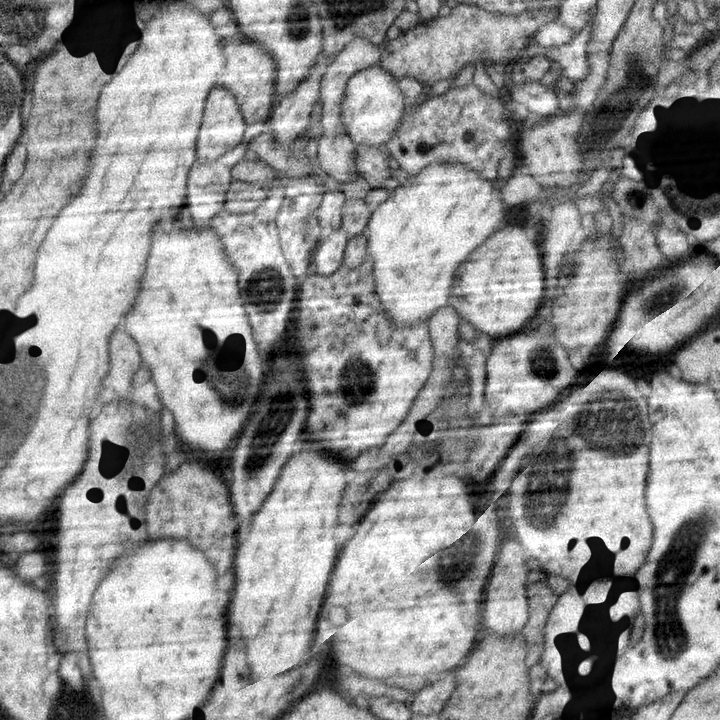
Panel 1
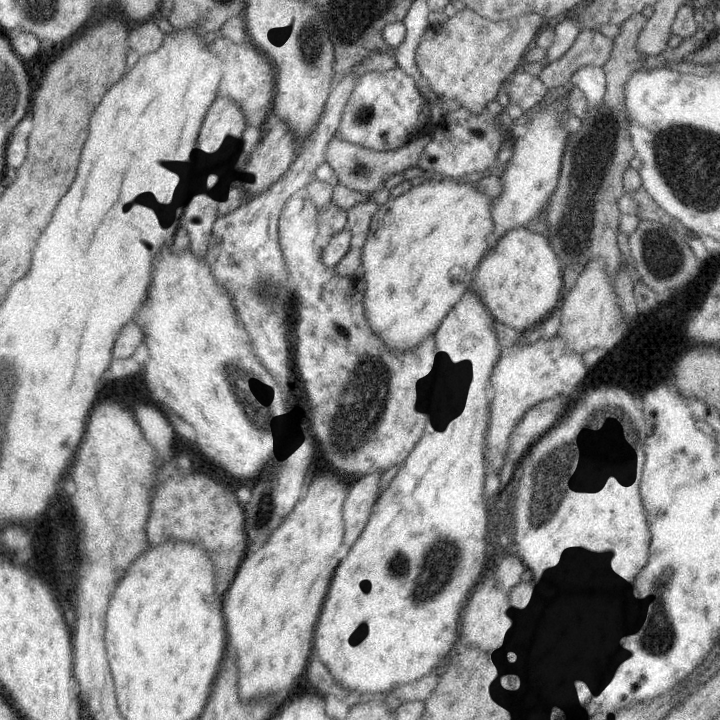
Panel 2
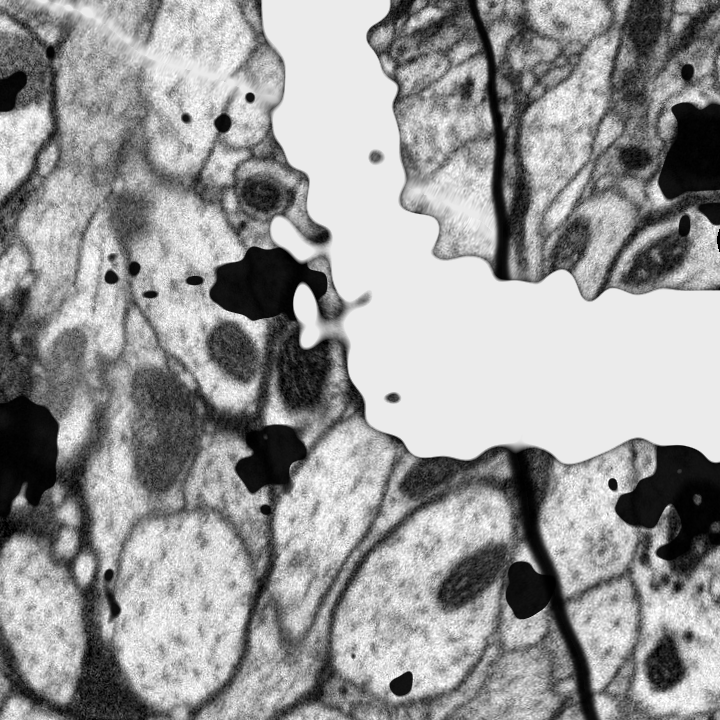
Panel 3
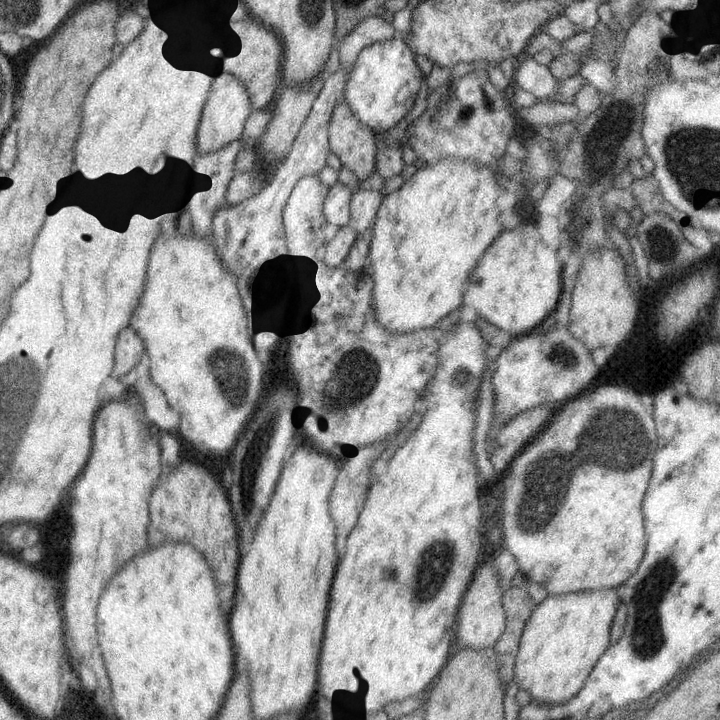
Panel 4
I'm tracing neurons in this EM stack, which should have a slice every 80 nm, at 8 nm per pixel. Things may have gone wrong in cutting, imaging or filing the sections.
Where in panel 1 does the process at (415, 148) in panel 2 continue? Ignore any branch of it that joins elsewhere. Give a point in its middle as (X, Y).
(336, 151)

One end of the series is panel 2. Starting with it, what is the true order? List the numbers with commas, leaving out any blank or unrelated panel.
2, 4, 1, 3

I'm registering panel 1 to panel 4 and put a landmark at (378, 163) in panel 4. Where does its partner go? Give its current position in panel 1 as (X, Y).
(367, 177)

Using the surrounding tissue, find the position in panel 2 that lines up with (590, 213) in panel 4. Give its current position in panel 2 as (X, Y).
(585, 215)

